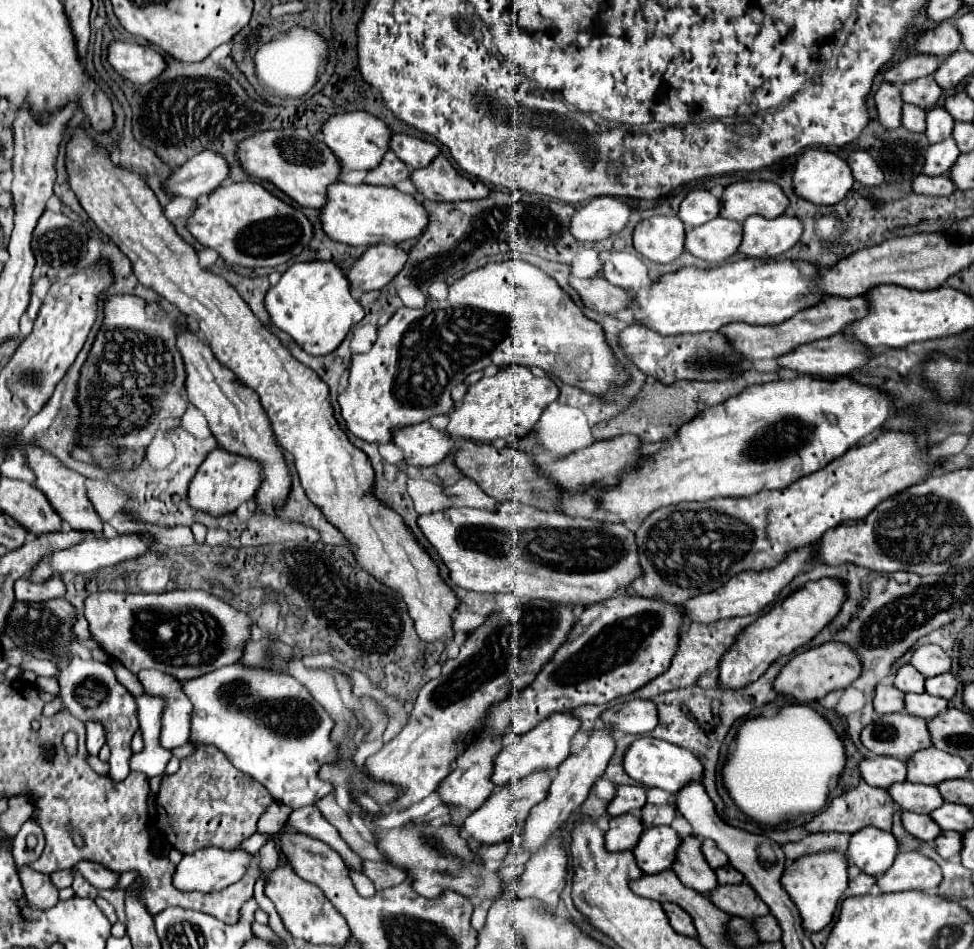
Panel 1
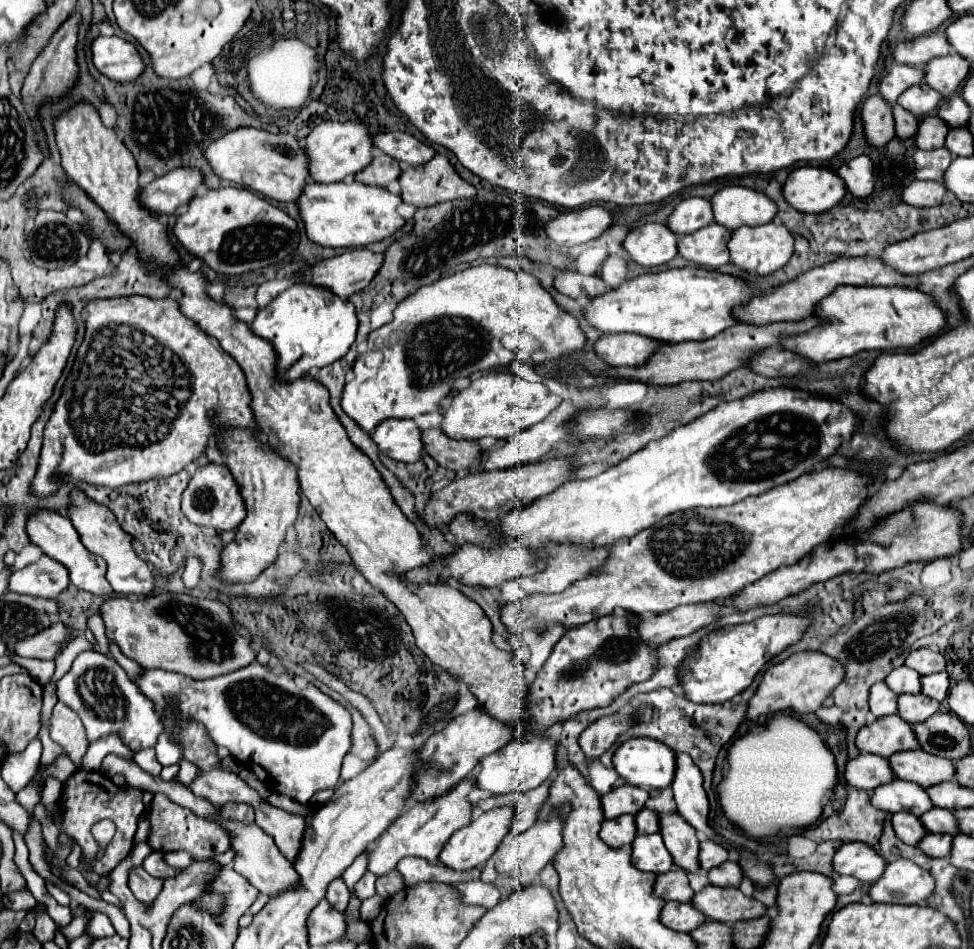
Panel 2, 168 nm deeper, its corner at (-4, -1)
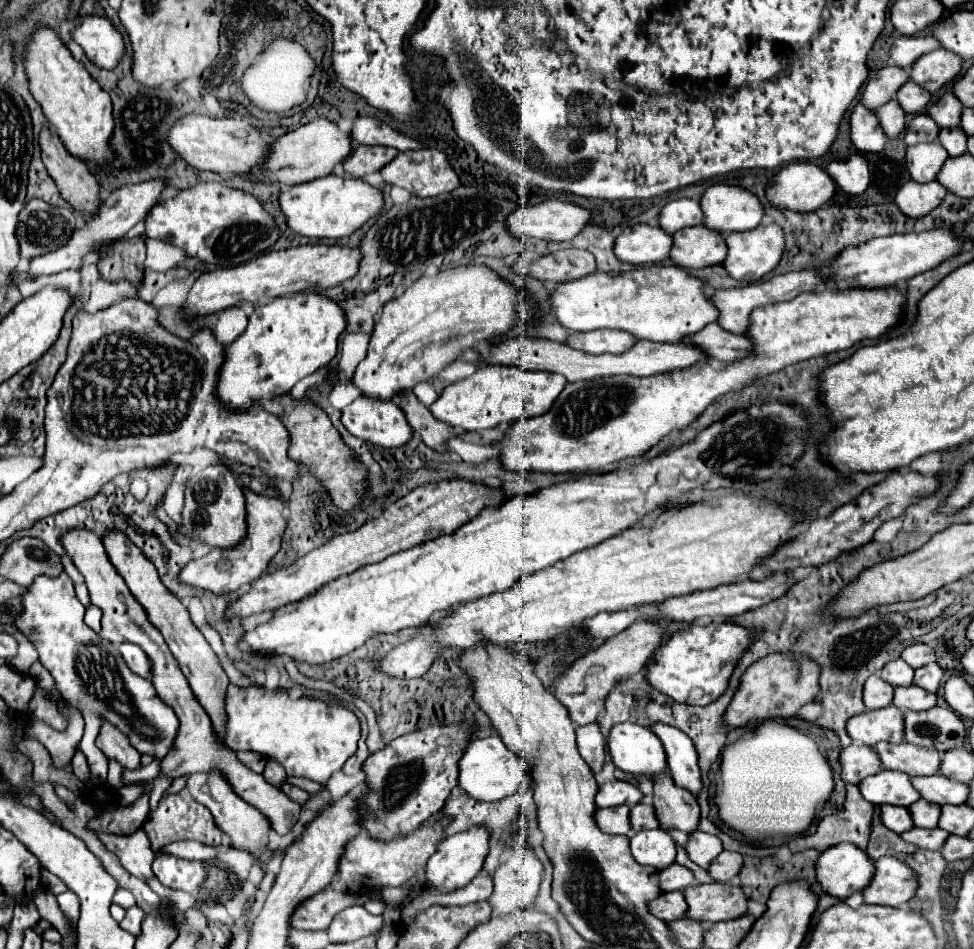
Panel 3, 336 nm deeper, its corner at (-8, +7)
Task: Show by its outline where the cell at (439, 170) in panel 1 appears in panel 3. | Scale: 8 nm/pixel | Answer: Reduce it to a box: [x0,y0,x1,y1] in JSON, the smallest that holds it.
[383,148,461,198]

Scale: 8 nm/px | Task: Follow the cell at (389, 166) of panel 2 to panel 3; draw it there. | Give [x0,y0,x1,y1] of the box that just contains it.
[345,144,399,178]

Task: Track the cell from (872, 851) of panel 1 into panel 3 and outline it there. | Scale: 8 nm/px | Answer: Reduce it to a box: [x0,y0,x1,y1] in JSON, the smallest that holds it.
[817,842,875,898]

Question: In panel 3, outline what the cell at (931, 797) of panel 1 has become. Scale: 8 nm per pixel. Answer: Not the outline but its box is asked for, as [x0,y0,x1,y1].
[859,770,921,806]

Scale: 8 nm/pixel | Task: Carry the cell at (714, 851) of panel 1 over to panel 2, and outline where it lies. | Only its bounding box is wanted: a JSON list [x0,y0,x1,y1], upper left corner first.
[699,840,729,870]

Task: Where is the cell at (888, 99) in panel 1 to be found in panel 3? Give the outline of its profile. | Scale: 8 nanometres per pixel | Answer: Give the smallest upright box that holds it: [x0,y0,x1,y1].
[851,102,887,152]

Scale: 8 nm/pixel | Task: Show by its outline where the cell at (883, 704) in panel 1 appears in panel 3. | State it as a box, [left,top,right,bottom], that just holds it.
[863,674,893,710]

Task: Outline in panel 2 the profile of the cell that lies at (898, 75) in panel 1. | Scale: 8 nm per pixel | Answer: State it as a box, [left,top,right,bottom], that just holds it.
[879,64,923,104]

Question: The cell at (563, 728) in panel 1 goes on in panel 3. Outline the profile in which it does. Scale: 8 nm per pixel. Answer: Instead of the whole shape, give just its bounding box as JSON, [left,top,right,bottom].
[459,736,533,802]

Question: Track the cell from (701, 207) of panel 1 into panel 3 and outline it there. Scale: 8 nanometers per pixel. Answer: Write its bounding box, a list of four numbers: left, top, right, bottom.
[659,198,703,234]

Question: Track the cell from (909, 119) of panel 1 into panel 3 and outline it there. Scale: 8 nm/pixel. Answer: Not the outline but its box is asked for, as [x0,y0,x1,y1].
[877,100,907,138]

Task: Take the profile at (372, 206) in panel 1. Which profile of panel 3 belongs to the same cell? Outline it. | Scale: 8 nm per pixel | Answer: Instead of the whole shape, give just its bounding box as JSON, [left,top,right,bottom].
[281,174,385,238]

